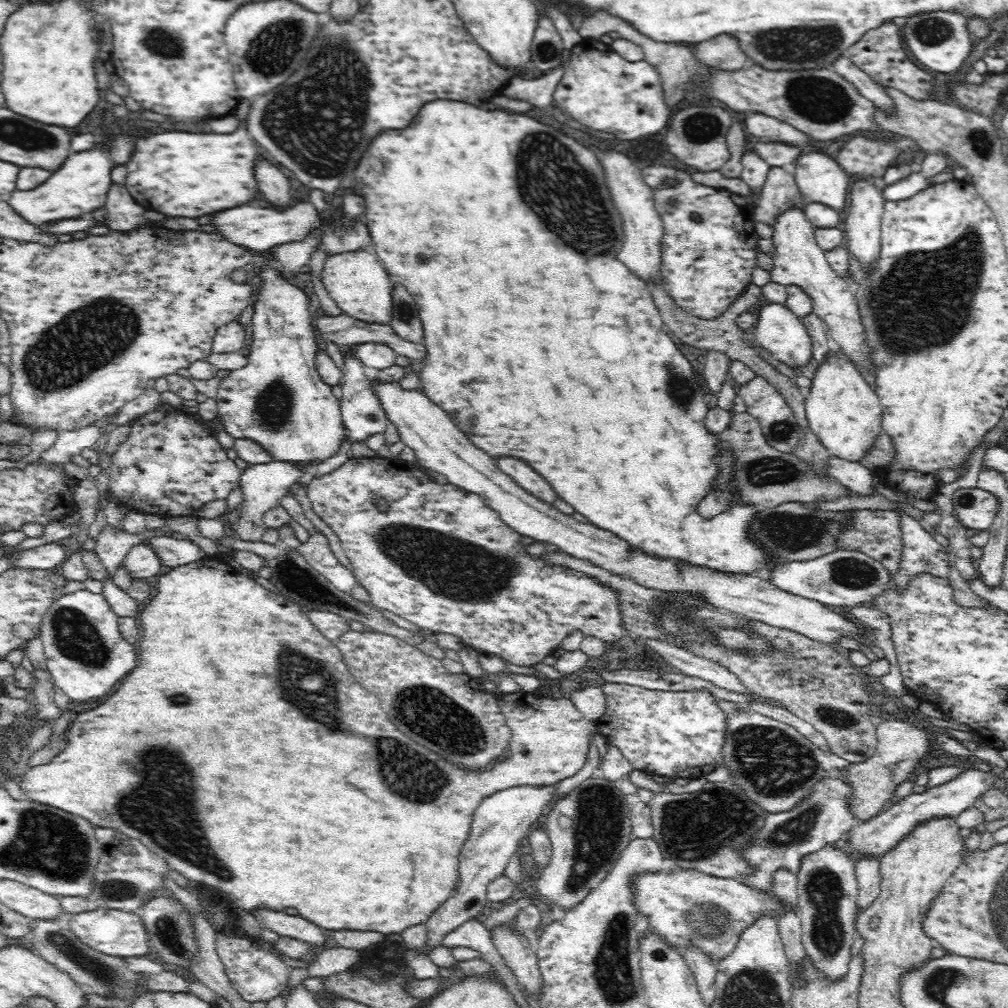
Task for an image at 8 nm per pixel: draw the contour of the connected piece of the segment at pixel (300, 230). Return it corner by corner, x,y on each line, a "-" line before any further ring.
300,202
290,210
268,210
268,208
256,208
256,206
240,206
230,208
224,212
218,212
210,218
210,224
216,228
216,234
224,236
226,240
238,244
246,249
268,250
282,244
300,240
310,228
322,228
322,222
318,218
318,212
312,204

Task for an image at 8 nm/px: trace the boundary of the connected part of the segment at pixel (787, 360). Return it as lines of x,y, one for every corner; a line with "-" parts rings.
785,303
761,308
752,333
758,343
788,366
802,366
812,357
812,336
802,318

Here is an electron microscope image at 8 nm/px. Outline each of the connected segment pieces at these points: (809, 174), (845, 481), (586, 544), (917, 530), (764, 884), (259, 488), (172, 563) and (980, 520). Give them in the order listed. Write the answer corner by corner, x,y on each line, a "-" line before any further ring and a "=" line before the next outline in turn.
811,152
800,155
791,167
799,190
814,199
814,202
824,204
830,208
839,210
844,208
850,190
850,176
836,161
836,158
820,152
=
831,455
826,471
830,478
838,480
847,489
862,494
875,492
873,487
875,473
861,465
859,461
841,459
=
380,382
376,386
376,396
380,399
385,414
390,416
390,420
402,432
402,440
410,448
416,450
420,466
424,466
426,471
432,470
442,473
447,476
450,483
480,495
484,499
486,506
500,514
504,524
524,535
529,541
539,540
540,542
560,546
567,554
580,560
587,560
598,568
603,568
622,578
630,579
644,588
661,591
665,594
668,594
668,592
691,593
691,596
698,598
699,602
708,604
708,606
719,611
734,612
773,627
800,632
801,635
815,641
834,642
836,638
842,638
842,636
855,638
852,634
858,634
858,628
850,622
850,619
838,616
836,612
830,610
830,607
822,606
820,601
794,596
790,592
784,592
783,589
776,588
763,574
748,573
748,576
732,576
732,573
716,571
708,567
688,568
688,564
672,564
672,560
656,560
656,555
644,556
644,552
632,552
632,548
628,548
628,544
624,544
624,539
614,535
613,532
593,527
592,524
579,522
572,515
562,513
551,503
534,496
534,494
516,484
516,481
510,475
501,472
497,468
496,458
474,445
472,439
468,438
464,431
456,426
452,417
449,417
443,408
432,402
424,392
404,392
397,382
388,382
388,384
=
903,511
900,513
902,524
902,564
896,576
898,589
906,586
907,580
916,573
929,572
935,577
948,577
952,572
952,562
948,559
948,551
940,542
934,539
934,533
924,523
908,516
=
839,774
824,777
792,810
769,813
766,816
766,824
754,836
754,842
742,852
756,867
756,872
744,878
742,882
760,891
771,890
774,872
779,868
788,867
788,871
798,872
804,855
819,851
825,844
838,842
854,826
860,826
863,821
849,811
851,789
852,784
845,783
=
278,459
269,464
249,464
243,470
242,476
240,476
239,487
243,492
243,502
240,505
243,507
243,512
241,512
241,517
237,525
231,528
234,533
230,536
247,541
260,541
262,535
267,530
263,519
264,512
278,506
282,498
287,495
288,488
292,484
296,484
306,474
309,467
312,468
312,466
316,466
317,464
319,462
315,462
314,464
297,464
296,462
285,462
=
154,536
152,540
145,542
152,545
152,550
156,551
156,555
160,555
164,567
178,568
180,565
204,560
204,557
209,555
200,545
188,539
=
960,488
952,494
952,506
956,517
974,532
988,532
1000,510
996,493
975,488

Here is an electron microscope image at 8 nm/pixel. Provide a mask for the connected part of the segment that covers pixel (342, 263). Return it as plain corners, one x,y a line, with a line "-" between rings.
362,251
336,253
325,261
320,280
346,315
378,325
389,325
393,320
394,284
374,254

